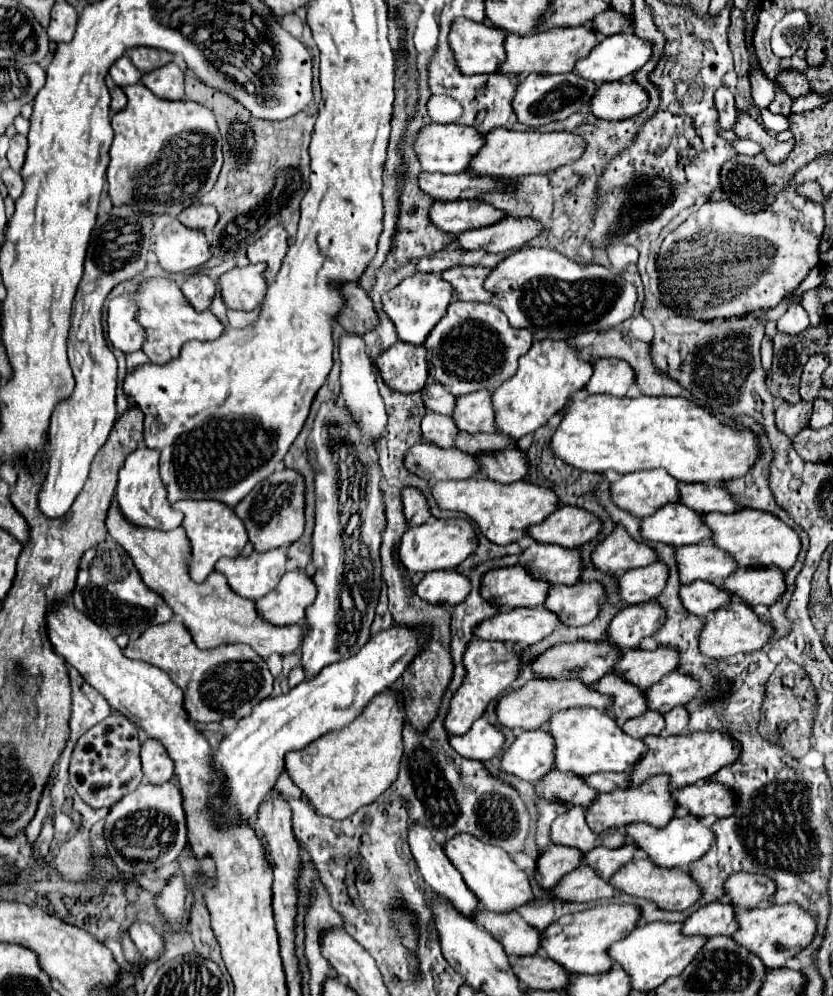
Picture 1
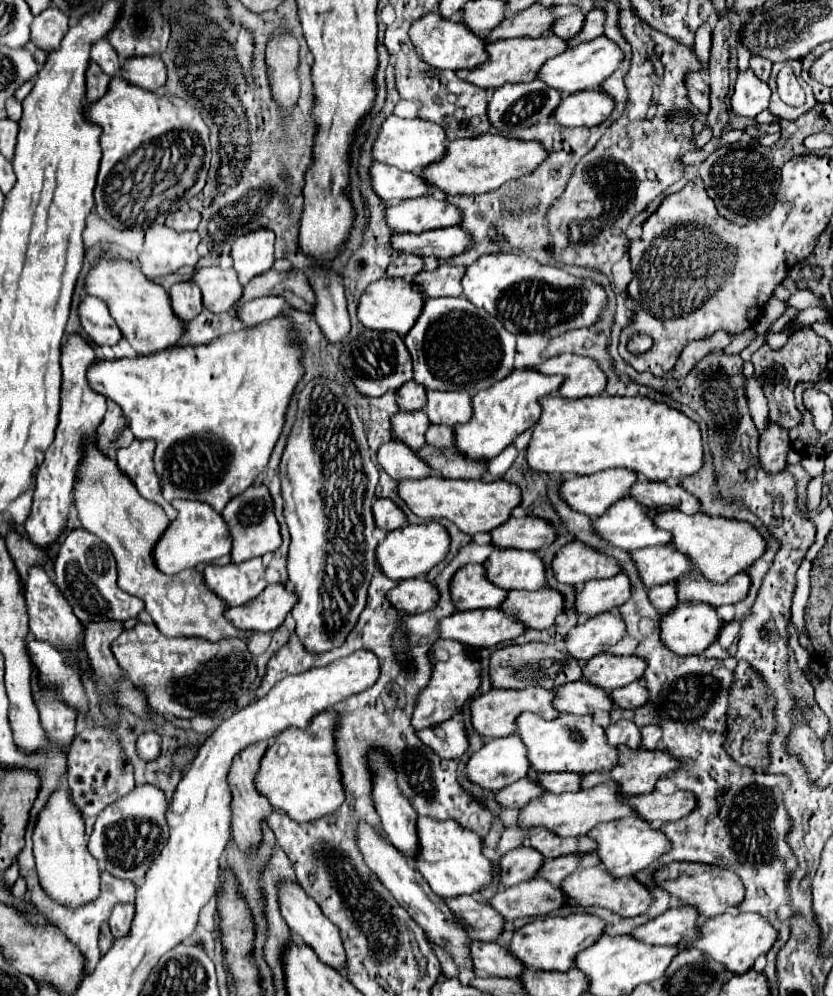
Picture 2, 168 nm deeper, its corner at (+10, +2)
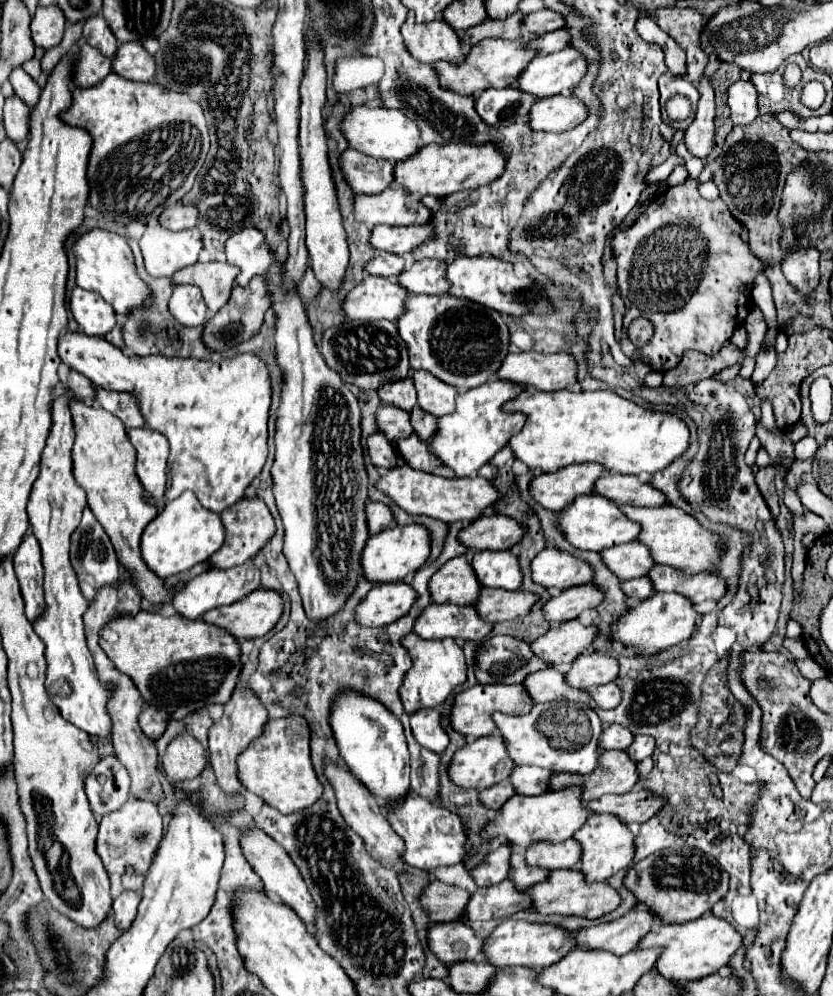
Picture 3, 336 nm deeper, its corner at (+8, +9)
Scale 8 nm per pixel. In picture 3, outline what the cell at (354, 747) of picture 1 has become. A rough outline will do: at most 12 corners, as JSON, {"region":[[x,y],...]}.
{"region":[[305,717],[269,719],[239,757],[247,791],[281,813],[323,785]]}

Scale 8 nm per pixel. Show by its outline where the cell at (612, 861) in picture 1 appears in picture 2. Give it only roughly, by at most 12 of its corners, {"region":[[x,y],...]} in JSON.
{"region":[[579,856],[543,860],[537,876],[559,886]]}

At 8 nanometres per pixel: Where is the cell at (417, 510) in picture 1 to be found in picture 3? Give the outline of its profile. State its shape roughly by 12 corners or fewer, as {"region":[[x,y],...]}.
{"region":[[379,501],[367,503],[369,535],[393,523],[393,511]]}

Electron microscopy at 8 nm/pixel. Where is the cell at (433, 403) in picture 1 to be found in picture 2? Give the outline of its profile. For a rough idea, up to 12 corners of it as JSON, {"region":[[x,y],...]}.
{"region":[[415,380],[395,390],[399,410],[413,412],[425,406],[425,388]]}

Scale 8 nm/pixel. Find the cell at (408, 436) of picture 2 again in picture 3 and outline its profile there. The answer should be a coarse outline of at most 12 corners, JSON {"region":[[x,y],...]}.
{"region":[[383,405],[377,427],[389,441],[413,433],[409,411]]}

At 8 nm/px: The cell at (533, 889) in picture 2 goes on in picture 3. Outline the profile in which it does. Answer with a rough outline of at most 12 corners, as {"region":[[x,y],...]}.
{"region":[[511,879],[479,887],[465,909],[469,921],[507,919],[531,909]]}

